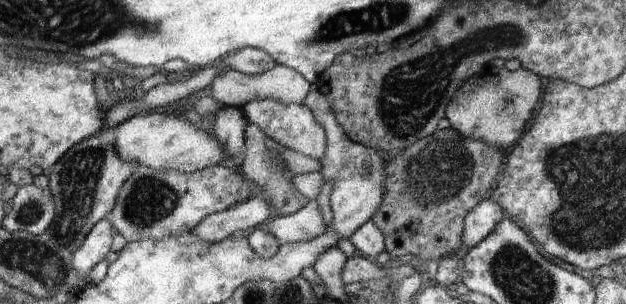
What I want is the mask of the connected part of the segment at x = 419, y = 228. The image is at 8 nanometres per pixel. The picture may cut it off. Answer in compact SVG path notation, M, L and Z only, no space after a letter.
M450 127L386 156L383 202L371 220L385 238L386 251L392 256L413 254L425 263L463 251L465 217L490 198L505 161L505 148L469 140Z

